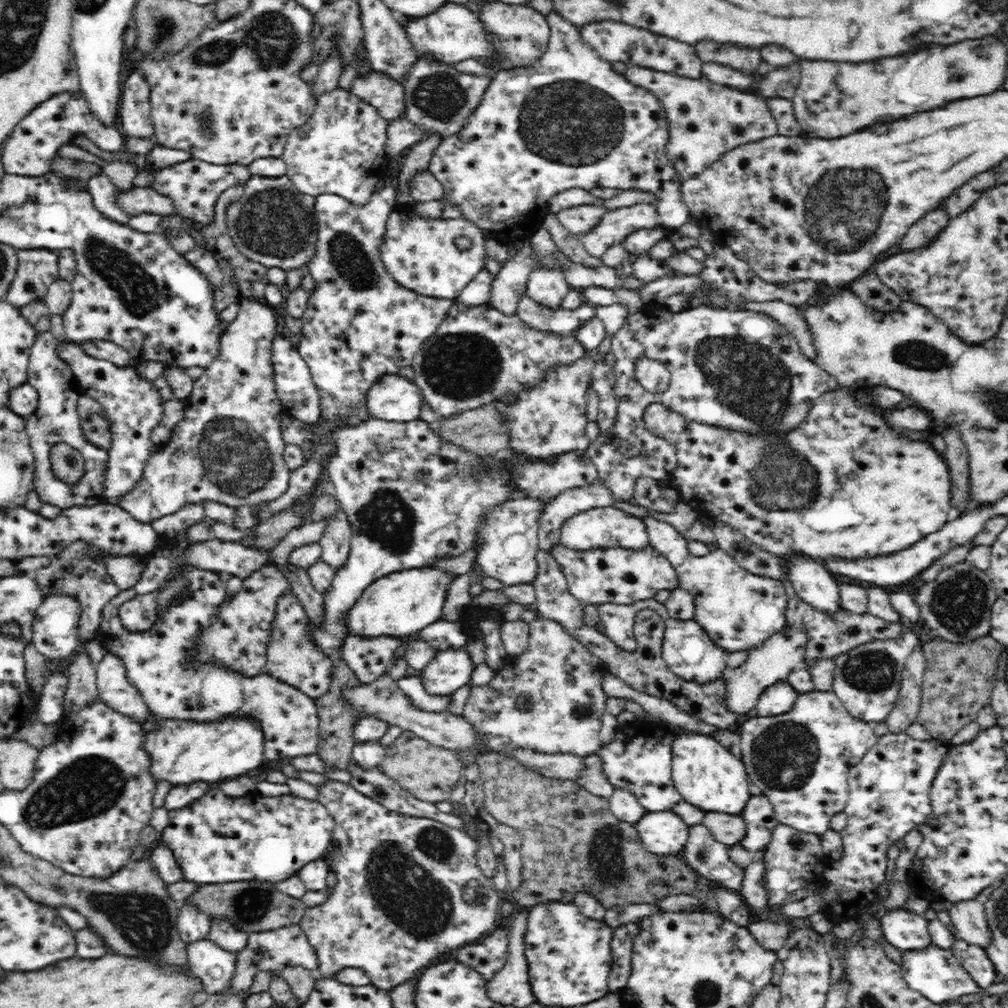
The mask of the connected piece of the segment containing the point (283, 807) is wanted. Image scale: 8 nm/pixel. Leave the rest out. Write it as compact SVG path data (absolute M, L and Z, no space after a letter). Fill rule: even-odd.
M220 788L208 789L204 796L192 801L188 806L178 808L176 810L169 811L168 826L164 827L164 830L160 833L161 844L168 847L170 853L173 855L173 859L177 862L177 866L181 869L182 878L184 881L194 882L198 885L220 885L228 882L241 882L241 881L257 881L268 884L276 884L287 880L288 878L295 877L305 865L309 862L323 859L328 853L328 846L331 846L332 831L335 829L335 822L332 815L328 812L328 809L320 804L320 801L306 800L299 796L252 796L248 804L242 804L246 802L248 798L234 798L224 794L224 791Z

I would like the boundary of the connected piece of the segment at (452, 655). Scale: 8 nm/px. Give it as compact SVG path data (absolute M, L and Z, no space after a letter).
M464 649L440 650L421 670L419 677L428 694L450 696L469 684L475 666Z

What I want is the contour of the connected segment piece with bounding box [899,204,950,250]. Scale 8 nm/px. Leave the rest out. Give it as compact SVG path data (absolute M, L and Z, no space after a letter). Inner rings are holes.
M940 205L938 209L924 214L908 229L899 243L899 247L901 250L914 250L914 248L926 246L930 240L934 240L938 236L938 232L948 224L949 220L950 218L945 212L945 205Z

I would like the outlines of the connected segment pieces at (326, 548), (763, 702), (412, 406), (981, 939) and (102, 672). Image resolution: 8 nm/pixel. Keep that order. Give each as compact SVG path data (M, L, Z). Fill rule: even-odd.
M340 510L332 514L317 544L321 559L333 569L342 569L350 554L352 535L353 529L344 512Z
M785 681L768 686L756 701L758 717L778 716L792 710L799 692Z
M385 375L365 392L365 411L370 419L402 423L420 419L425 402L418 386L399 375Z
M977 898L952 905L948 912L956 927L956 936L982 948L992 945L992 931L987 922L984 901Z
M106 654L98 663L99 698L112 710L143 724L148 719L148 705L127 679L124 663L116 655Z

